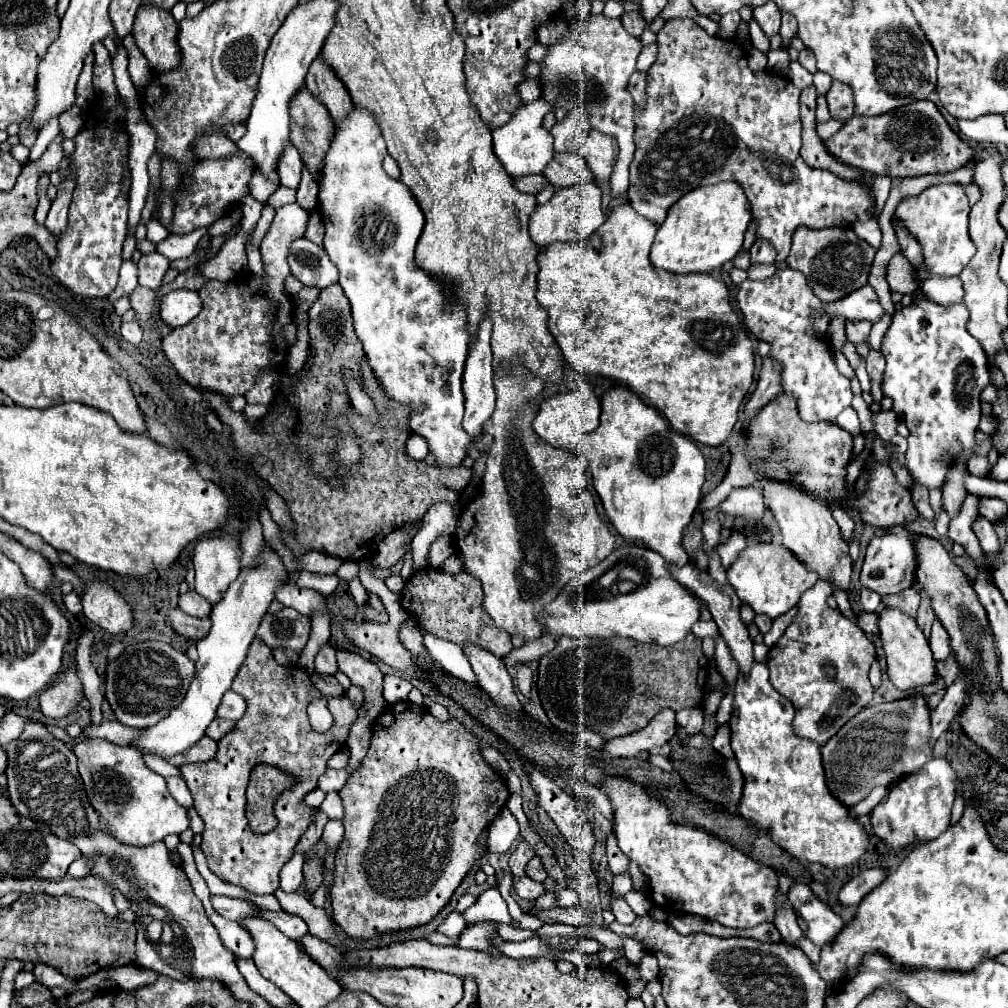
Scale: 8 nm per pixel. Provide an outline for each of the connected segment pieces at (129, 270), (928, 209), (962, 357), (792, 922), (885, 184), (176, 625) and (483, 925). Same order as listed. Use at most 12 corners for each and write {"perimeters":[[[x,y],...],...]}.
{"perimeters":[[[126,260],[110,302],[138,284],[138,264]],[[962,184],[904,198],[896,216],[928,270],[960,274],[976,252]],[[966,304],[904,306],[882,392],[906,466],[942,490],[976,452],[988,356]],[[790,906],[776,918],[784,942],[804,936]],[[874,175],[873,193],[879,215],[888,199],[892,179]],[[168,610],[170,626],[186,638],[204,638],[210,618],[194,618]],[[490,922],[468,926],[458,946],[488,950],[498,928]]]}

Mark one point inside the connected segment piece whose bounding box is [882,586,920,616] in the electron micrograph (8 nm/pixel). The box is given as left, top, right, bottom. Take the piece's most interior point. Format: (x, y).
(908, 601)

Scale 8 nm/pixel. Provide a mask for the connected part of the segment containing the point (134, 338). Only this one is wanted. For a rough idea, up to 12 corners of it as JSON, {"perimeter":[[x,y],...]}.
{"perimeter":[[134,320],[122,322],[122,338],[130,344],[140,344],[142,328]]}

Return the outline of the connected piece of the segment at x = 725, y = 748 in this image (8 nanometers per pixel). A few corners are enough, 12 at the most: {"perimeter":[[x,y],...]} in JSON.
{"perimeter":[[722,724],[714,736],[714,748],[734,756],[730,748],[730,724]]}

